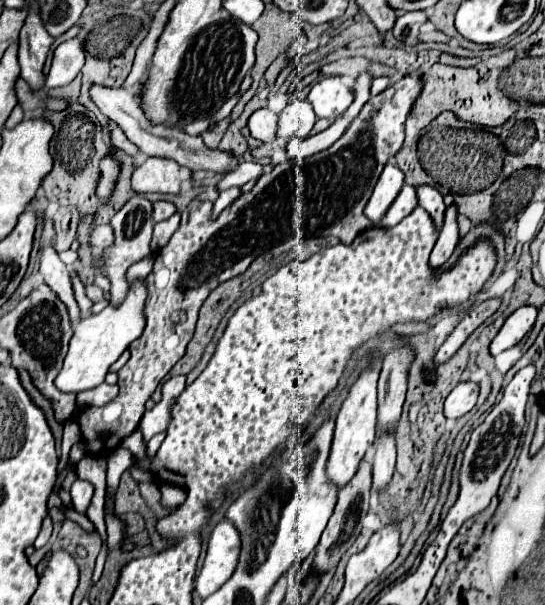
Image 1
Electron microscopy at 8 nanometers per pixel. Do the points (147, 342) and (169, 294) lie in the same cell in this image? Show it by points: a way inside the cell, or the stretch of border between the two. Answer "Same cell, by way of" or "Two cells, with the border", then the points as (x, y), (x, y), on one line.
Same cell, by way of (159, 329)

